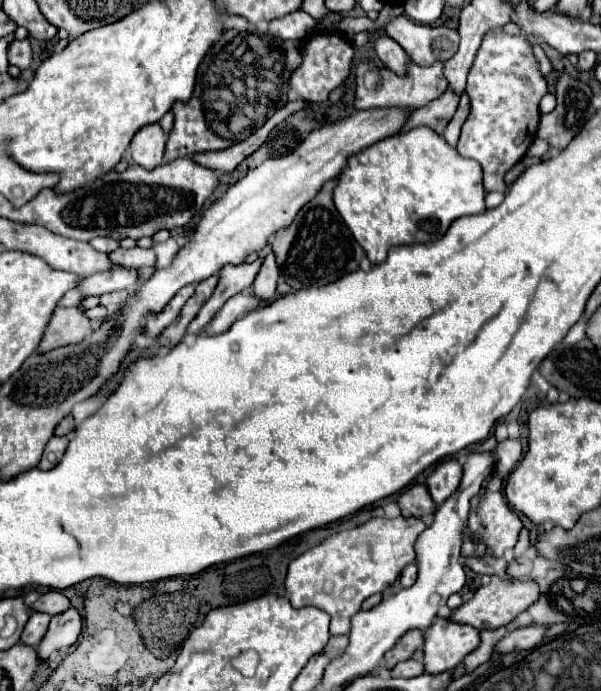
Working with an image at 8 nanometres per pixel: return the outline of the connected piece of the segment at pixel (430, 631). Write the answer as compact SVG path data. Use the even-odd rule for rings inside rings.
M438 617L424 633L424 673L442 673L454 669L480 643L480 631Z

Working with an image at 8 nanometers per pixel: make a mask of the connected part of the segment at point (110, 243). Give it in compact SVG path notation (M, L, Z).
M98 237L98 239L90 241L90 245L92 245L94 249L98 249L98 251L110 253L110 251L114 251L114 249L118 249L118 247L120 247L120 241L110 239L110 237Z

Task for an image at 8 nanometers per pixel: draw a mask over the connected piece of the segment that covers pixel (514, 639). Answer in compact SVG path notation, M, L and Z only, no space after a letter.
M530 625L530 627L520 627L510 631L506 637L502 637L494 645L494 653L506 655L512 651L522 651L522 649L534 649L542 643L546 629L540 625Z

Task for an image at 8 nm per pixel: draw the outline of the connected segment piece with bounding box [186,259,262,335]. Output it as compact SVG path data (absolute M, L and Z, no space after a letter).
M256 259L254 263L242 263L242 265L230 265L230 267L226 265L226 269L220 271L220 279L218 279L218 285L216 285L212 297L206 301L206 305L200 309L200 313L190 321L186 335L198 335L230 297L250 289L254 277L258 275L260 265L262 265L260 259Z

